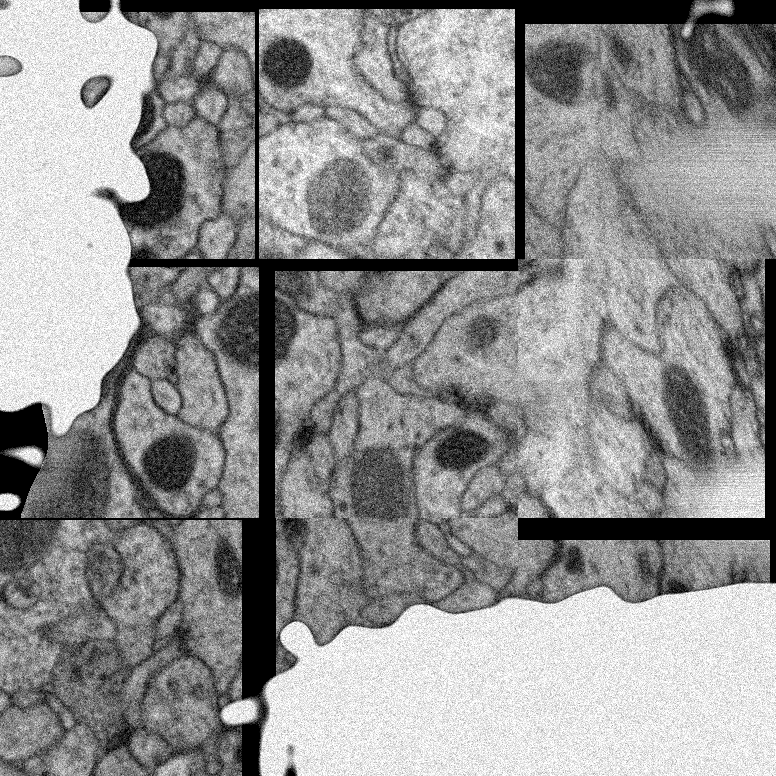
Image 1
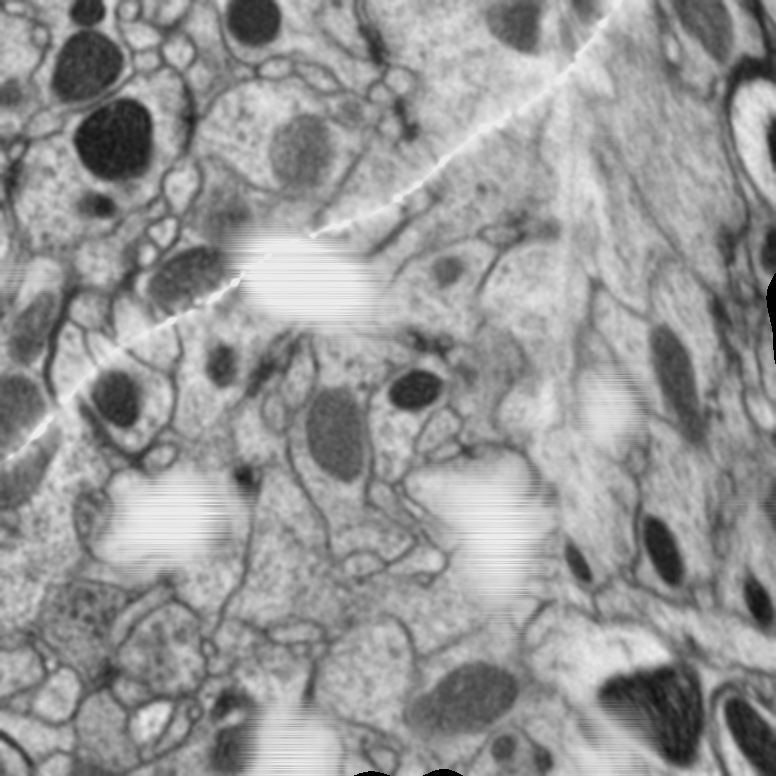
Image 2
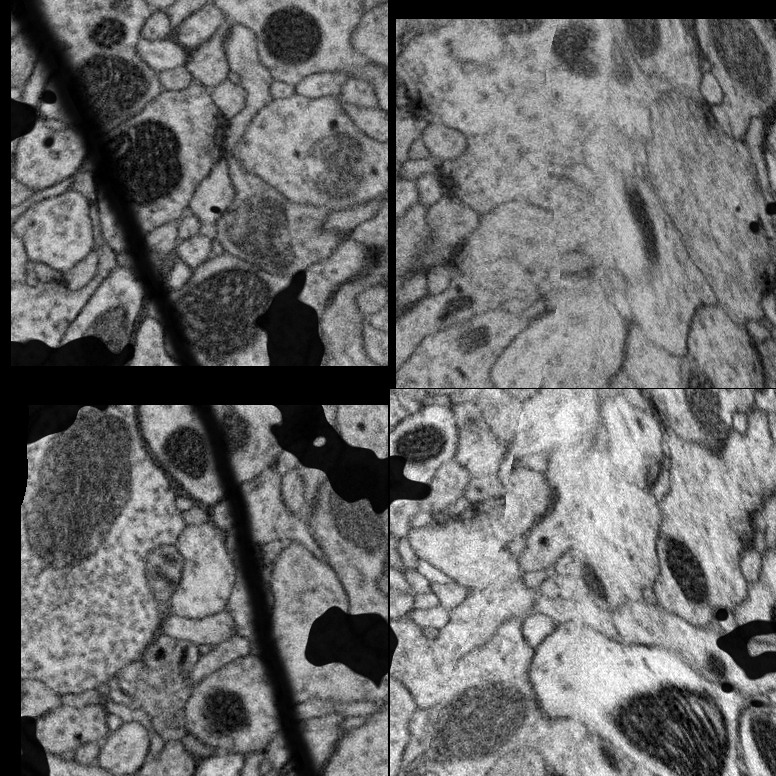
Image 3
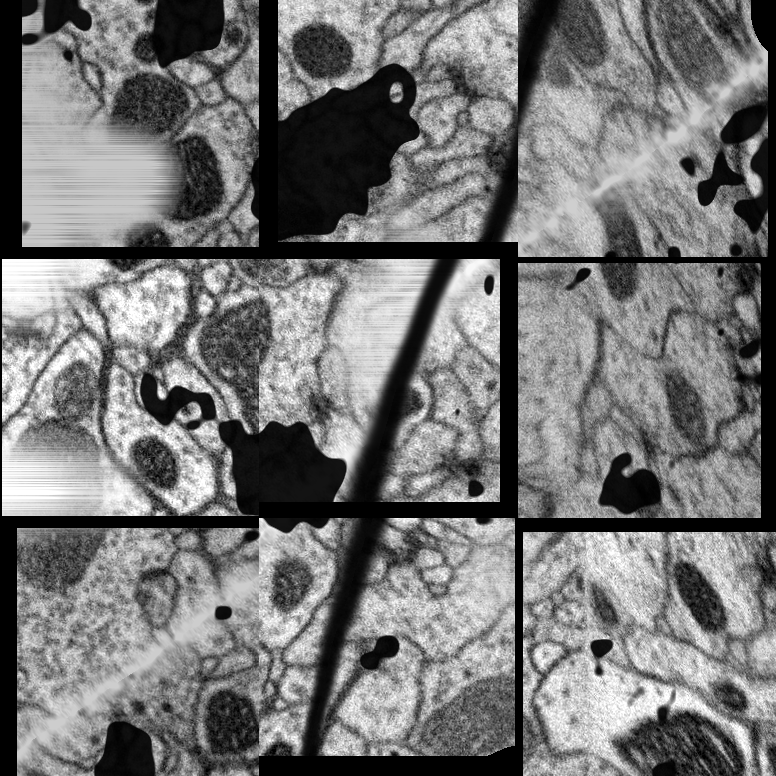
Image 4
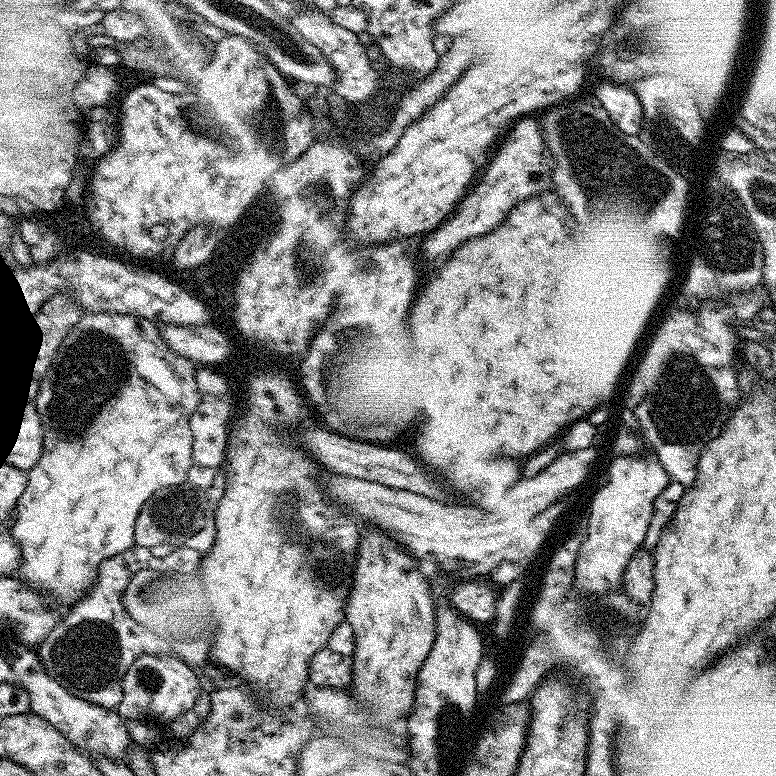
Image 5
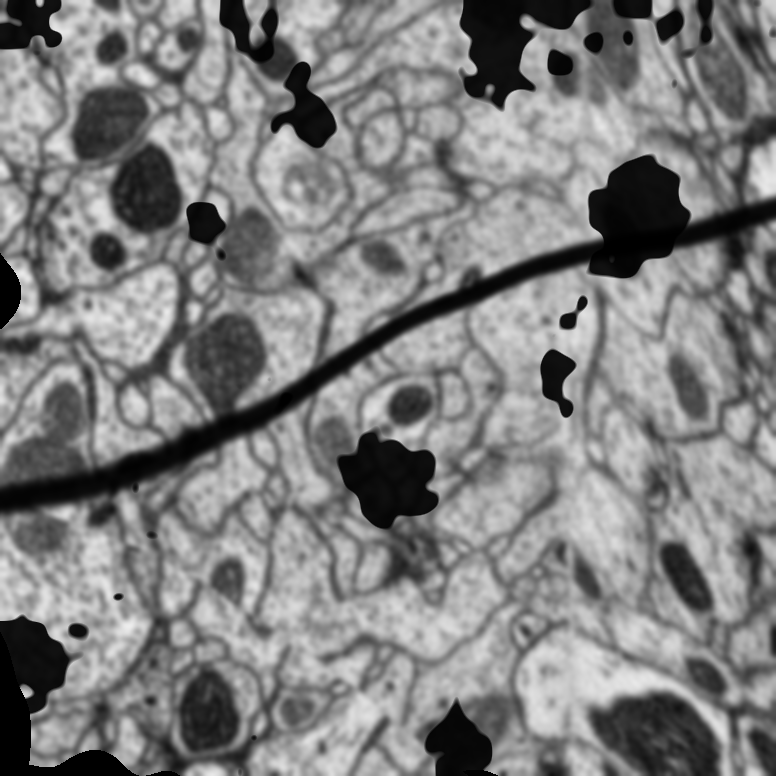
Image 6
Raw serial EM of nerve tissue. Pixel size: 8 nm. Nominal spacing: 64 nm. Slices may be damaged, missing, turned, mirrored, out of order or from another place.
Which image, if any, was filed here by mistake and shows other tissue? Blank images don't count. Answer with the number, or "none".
5

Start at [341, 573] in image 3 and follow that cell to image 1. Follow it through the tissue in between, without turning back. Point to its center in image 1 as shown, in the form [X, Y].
[373, 494]

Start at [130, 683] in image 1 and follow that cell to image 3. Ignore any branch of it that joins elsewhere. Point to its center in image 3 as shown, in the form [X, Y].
[237, 647]

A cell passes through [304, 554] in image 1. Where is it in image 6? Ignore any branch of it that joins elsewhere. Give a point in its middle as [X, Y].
[302, 617]

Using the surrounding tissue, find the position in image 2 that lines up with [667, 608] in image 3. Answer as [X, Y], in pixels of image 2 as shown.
[647, 590]

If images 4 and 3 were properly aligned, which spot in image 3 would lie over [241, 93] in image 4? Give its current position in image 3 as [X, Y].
[206, 75]

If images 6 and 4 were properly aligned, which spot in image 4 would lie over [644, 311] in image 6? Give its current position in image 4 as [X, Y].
[648, 336]

